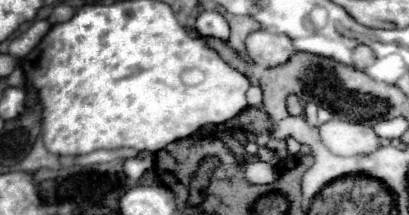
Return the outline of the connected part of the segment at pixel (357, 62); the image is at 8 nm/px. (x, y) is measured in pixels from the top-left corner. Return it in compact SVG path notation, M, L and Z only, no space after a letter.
M364 44L356 46L354 54L352 54L352 60L354 60L354 66L364 70L364 68L368 68L374 62L374 52L368 46L364 46Z

